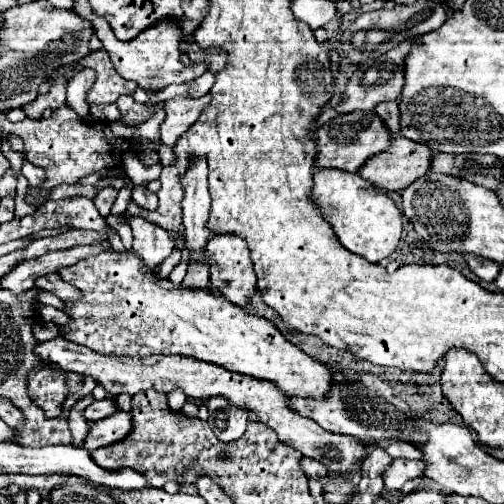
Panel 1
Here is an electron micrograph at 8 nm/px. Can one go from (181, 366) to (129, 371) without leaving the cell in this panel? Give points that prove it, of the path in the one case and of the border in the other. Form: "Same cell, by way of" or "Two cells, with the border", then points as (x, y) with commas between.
Same cell, by way of (155, 375)

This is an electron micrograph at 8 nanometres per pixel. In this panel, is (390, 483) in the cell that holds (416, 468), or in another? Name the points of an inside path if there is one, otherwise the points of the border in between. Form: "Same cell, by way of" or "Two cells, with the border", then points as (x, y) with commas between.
Same cell, by way of (402, 471)

